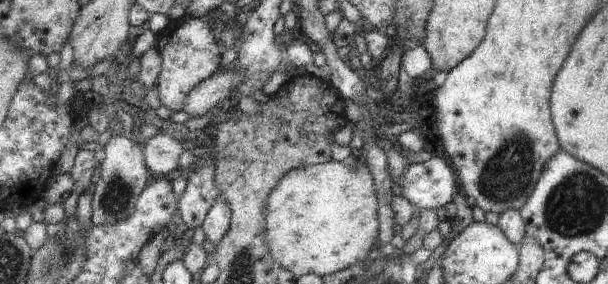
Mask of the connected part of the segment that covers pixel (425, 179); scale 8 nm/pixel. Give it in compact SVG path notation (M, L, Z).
M439 157L410 166L404 172L399 186L403 197L419 209L446 207L461 193L453 165Z

